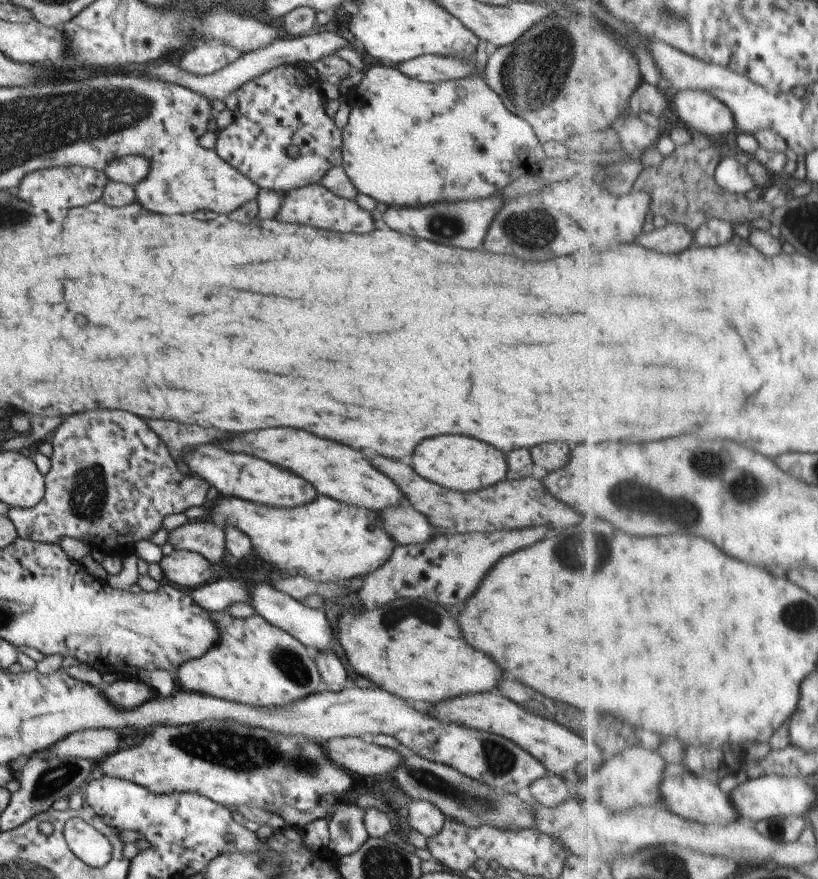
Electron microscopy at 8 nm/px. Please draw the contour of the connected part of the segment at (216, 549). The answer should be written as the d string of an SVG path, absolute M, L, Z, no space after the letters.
M187 520L181 526L168 531L166 542L173 550L181 548L198 552L211 564L223 556L224 532L211 521Z

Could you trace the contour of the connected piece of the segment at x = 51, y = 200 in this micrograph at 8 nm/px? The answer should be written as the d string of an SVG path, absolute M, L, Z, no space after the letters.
M58 166L46 169L37 169L27 173L15 188L15 196L27 200L35 208L41 208L45 212L55 210L67 210L67 202L71 204L91 204L99 198L103 185L107 178L103 171L78 166Z

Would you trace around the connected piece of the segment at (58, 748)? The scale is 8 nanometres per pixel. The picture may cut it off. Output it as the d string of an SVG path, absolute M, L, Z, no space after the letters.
M81 729L62 738L47 749L40 751L44 757L59 755L64 757L79 757L96 764L104 757L117 750L119 740L123 740L117 729Z

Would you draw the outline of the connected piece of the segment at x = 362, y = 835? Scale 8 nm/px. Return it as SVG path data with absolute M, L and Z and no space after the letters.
M340 804L328 822L329 838L325 847L329 853L341 858L359 848L359 845L368 837L362 823L363 817L364 810L357 805Z

